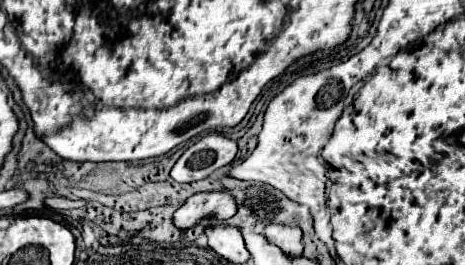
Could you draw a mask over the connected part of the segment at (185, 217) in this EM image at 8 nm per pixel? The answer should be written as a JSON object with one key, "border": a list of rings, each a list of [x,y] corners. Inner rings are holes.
{"border":[[[196,193],[174,215],[172,221],[178,229],[186,231],[200,221],[218,223],[236,213],[236,203],[228,193]]]}

